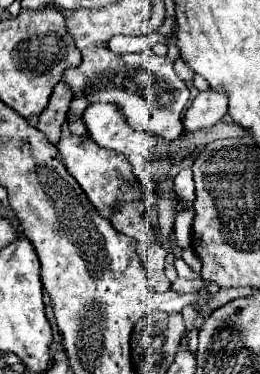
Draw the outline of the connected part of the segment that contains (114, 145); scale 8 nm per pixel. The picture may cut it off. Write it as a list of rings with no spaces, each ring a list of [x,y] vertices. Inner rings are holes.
[[[92,104],[92,106],[88,106],[84,110],[82,120],[84,120],[84,124],[86,124],[86,128],[88,128],[88,132],[90,132],[90,136],[94,138],[96,144],[100,144],[106,150],[114,150],[118,154],[124,154],[128,158],[128,162],[132,164],[134,176],[141,182],[142,189],[144,189],[142,201],[145,206],[144,214],[146,214],[146,220],[150,224],[158,224],[158,210],[154,206],[157,200],[154,190],[156,183],[154,178],[152,178],[150,164],[148,164],[148,156],[152,154],[152,150],[156,146],[156,138],[152,134],[148,134],[148,132],[136,132],[136,130],[132,130],[126,124],[124,116],[120,114],[120,110],[114,104]]]

